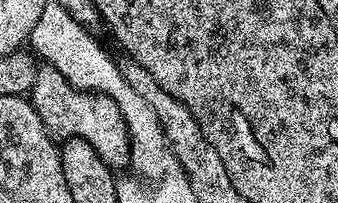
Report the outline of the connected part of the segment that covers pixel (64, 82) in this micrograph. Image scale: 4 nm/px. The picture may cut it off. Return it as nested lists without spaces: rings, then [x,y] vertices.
[[[45,64],[38,69],[37,79],[31,91],[35,112],[43,120],[54,139],[82,138],[95,148],[95,152],[108,166],[120,168],[129,162],[129,129],[123,120],[123,112],[113,98],[106,94],[91,94],[77,90],[55,67]]]

